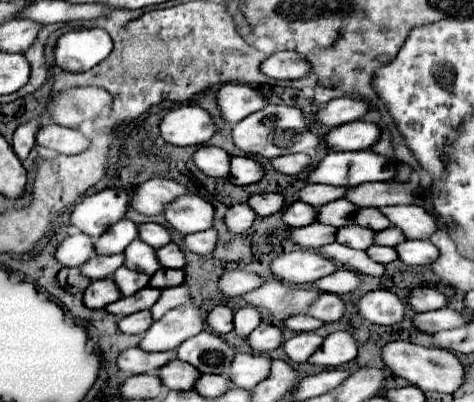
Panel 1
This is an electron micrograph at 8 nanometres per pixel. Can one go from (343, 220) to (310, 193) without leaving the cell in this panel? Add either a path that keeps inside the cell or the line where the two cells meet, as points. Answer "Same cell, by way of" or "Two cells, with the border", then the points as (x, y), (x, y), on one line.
Two cells, with the border (318, 208), (321, 208), (323, 205), (328, 205), (333, 201), (338, 201), (339, 199), (345, 198)

